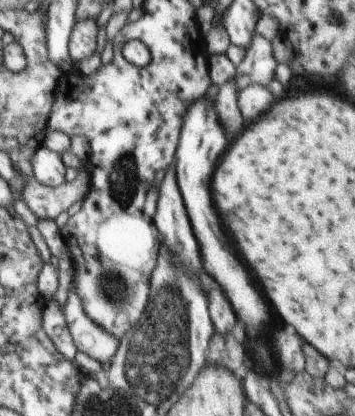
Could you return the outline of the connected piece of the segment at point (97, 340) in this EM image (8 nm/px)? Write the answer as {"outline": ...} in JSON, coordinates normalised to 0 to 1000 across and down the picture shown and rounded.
{"outline":[[[206,675],[177,748],[211,834],[304,880],[330,849],[341,817],[248,760]]]}

